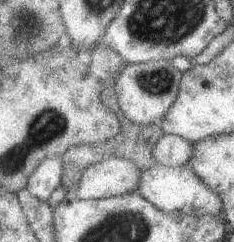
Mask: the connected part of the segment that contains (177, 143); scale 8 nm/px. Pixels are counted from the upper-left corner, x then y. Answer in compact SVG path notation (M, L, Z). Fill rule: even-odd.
M166 134L158 143L156 151L157 163L167 167L179 167L190 164L195 156L196 147L192 141L175 134Z

